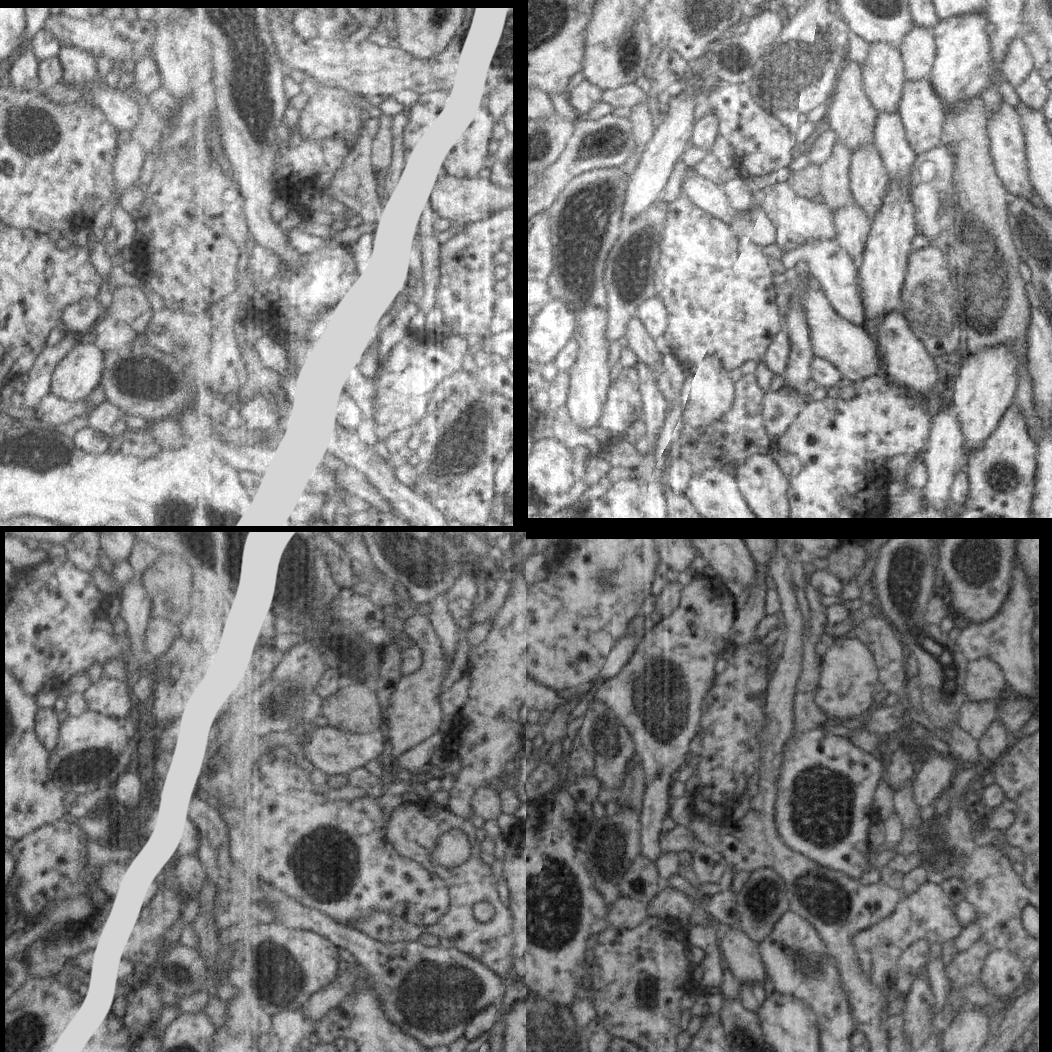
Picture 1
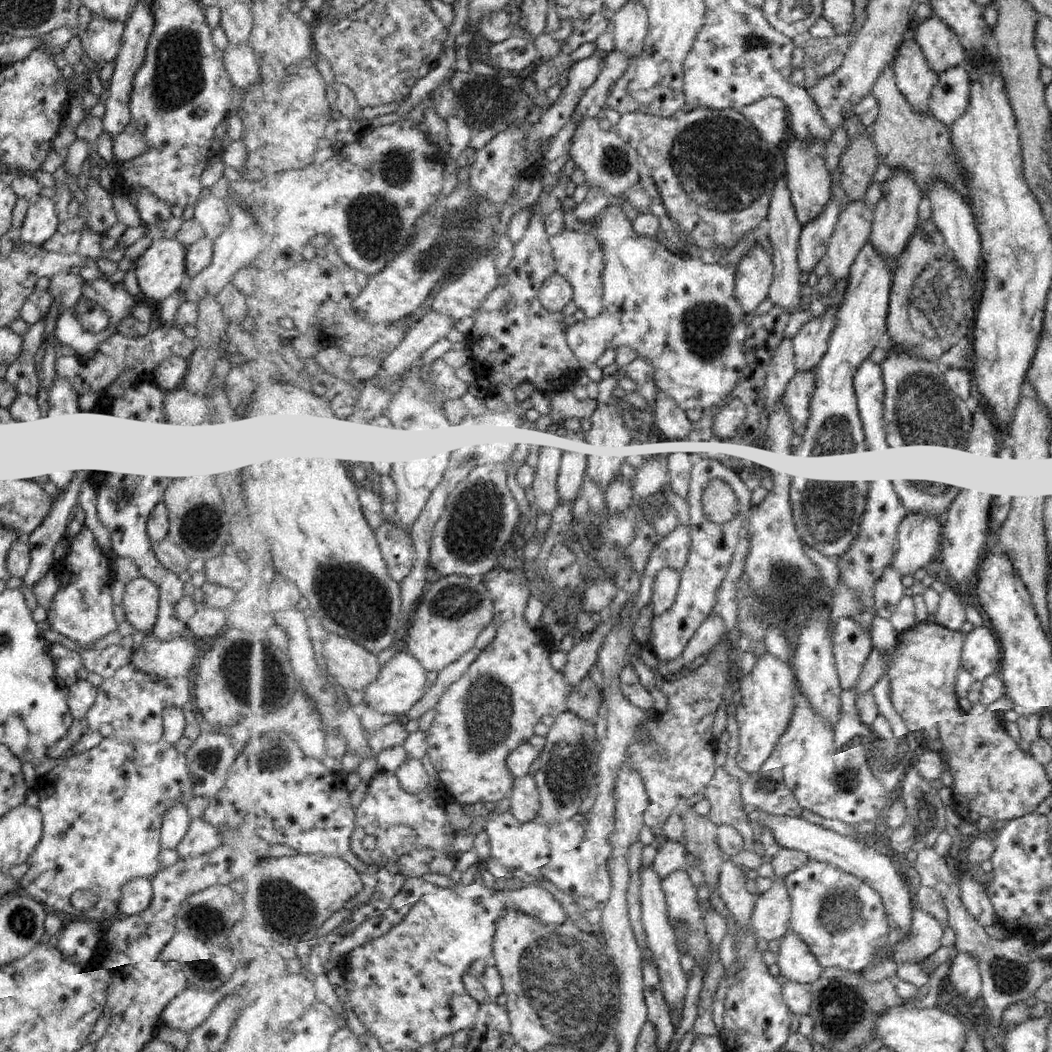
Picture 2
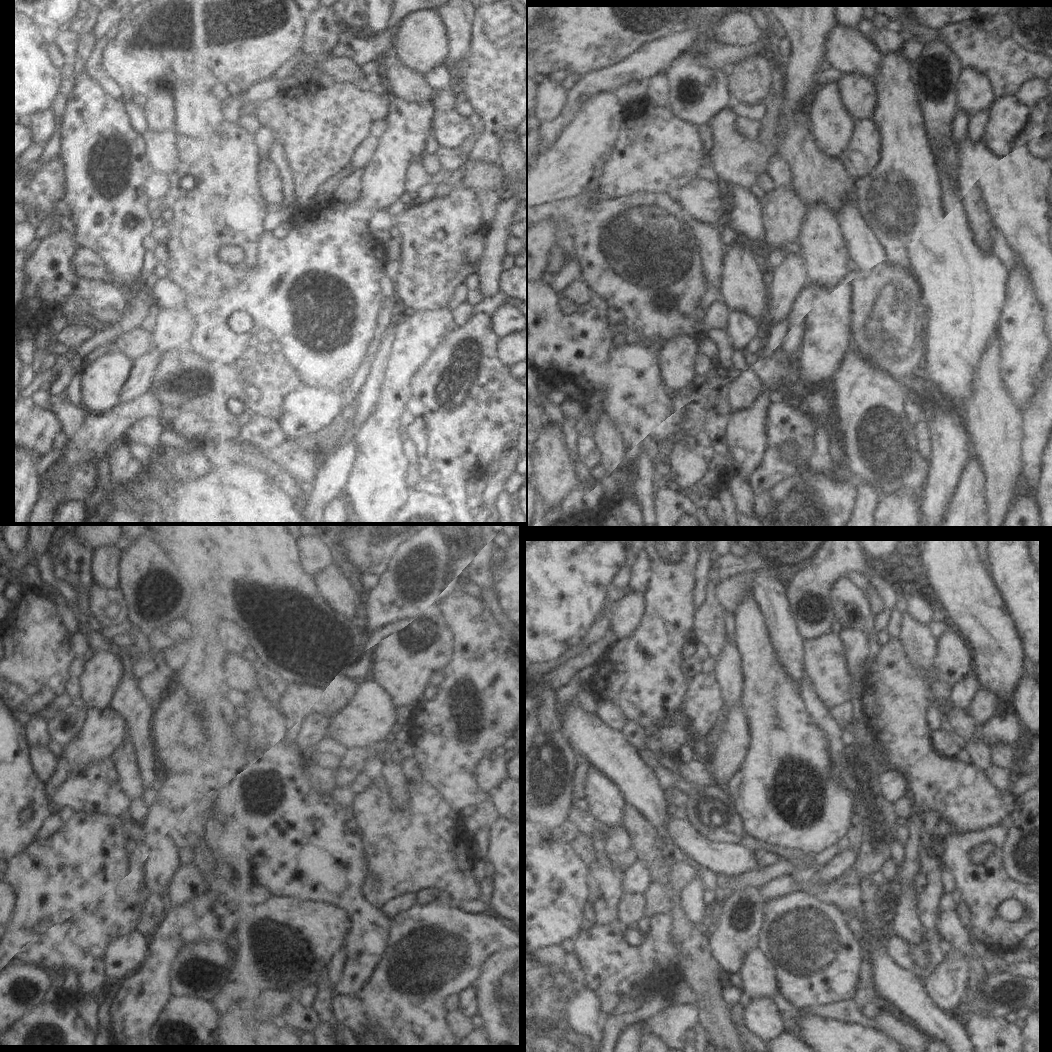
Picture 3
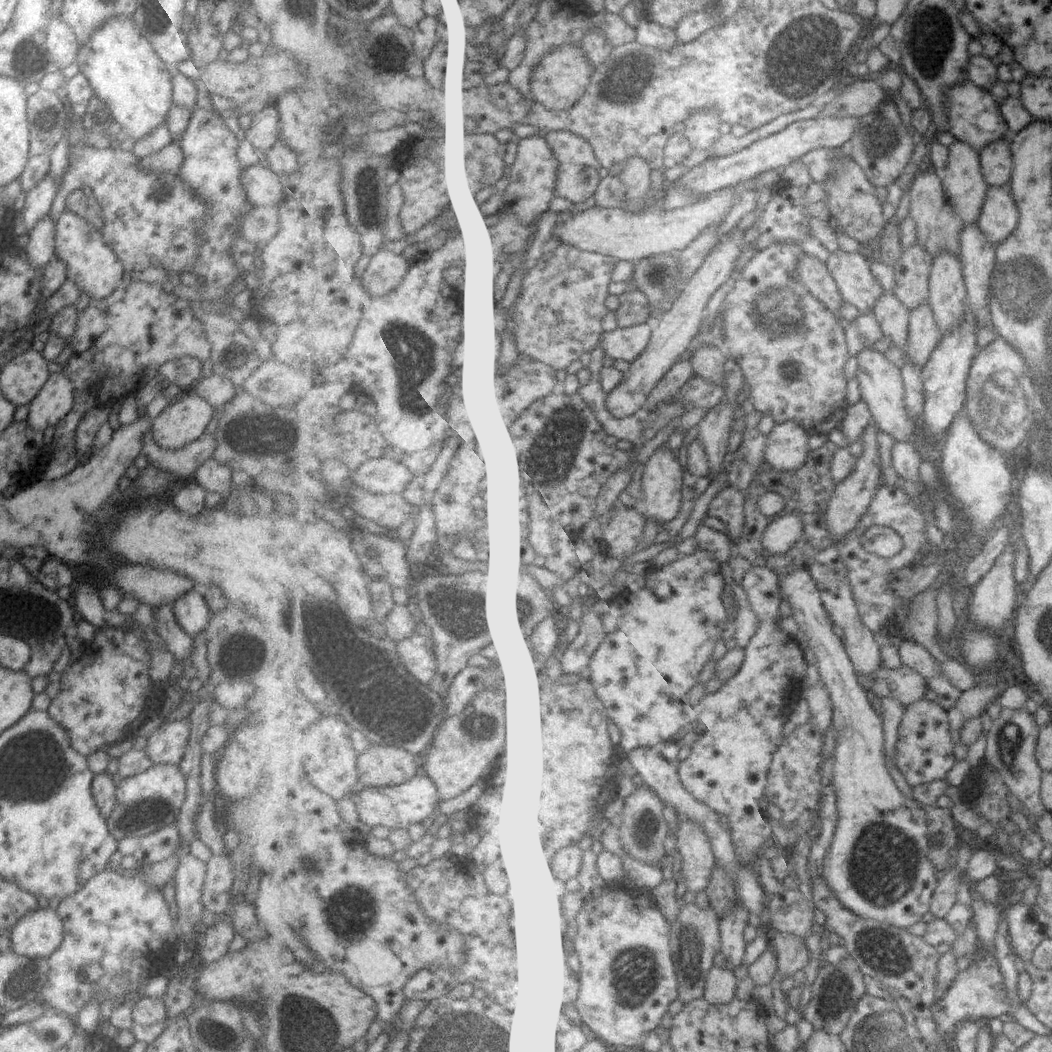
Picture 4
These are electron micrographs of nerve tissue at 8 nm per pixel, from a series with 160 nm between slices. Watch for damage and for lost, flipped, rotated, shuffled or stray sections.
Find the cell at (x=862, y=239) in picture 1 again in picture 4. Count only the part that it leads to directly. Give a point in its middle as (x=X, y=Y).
(x=925, y=333)

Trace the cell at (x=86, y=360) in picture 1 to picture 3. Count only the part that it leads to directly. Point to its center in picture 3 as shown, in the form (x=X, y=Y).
(x=100, y=384)

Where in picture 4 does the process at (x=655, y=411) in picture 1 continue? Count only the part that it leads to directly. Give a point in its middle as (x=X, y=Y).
(x=729, y=505)

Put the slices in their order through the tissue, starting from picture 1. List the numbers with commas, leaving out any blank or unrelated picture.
1, 4, 3, 2

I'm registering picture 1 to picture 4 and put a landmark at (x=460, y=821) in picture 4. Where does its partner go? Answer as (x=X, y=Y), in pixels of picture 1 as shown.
(x=421, y=765)

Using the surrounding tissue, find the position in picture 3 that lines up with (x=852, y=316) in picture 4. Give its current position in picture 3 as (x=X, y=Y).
(x=722, y=246)

